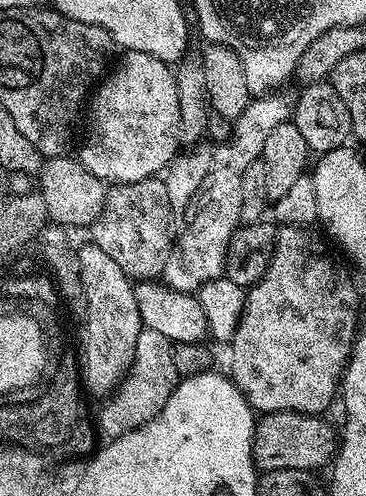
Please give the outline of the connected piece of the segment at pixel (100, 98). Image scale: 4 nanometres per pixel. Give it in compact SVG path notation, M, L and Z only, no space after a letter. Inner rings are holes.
M127 51L122 56L123 62L119 66L116 64L90 94L91 133L96 137L96 141L85 142L83 150L77 153L77 160L88 172L104 183L115 185L137 183L146 177L162 174L175 160L177 150L180 148L177 83L172 66L166 61L153 59L153 55L144 53Z

